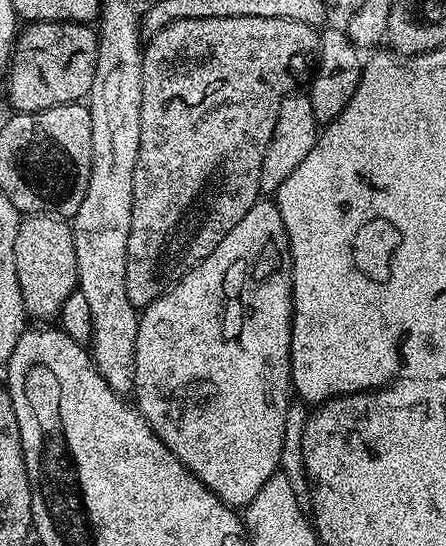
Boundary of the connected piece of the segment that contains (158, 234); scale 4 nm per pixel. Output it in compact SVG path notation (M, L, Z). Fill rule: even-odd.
M233 16L232 18L177 19L170 26L150 35L143 52L143 91L141 92L141 134L139 151L133 172L133 224L129 224L129 248L125 268L125 292L137 308L147 306L174 286L179 279L189 273L205 256L225 240L225 236L237 224L241 216L249 212L260 201L259 177L261 164L265 160L265 148L273 136L277 124L277 112L288 94L292 93L295 73L307 62L307 54L314 55L319 49L320 31L307 23L293 19L266 19L262 16Z

